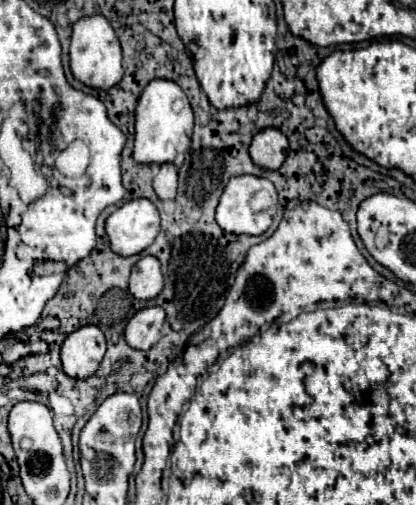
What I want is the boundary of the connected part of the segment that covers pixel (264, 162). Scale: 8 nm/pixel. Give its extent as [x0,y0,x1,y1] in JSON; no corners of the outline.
[250,128,288,170]

